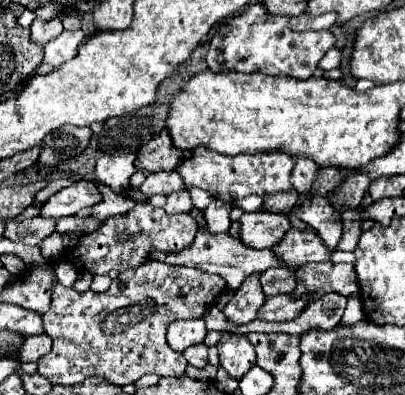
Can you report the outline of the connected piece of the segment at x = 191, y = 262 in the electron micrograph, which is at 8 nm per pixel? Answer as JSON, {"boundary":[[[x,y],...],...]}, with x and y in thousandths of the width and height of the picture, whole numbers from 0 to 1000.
{"boundary":[[[477,527],[472,532],[474,549],[486,559],[491,582],[486,597],[481,597],[481,613],[437,638],[437,643],[402,643],[402,638],[378,638],[368,653],[383,653],[383,658],[398,658],[398,663],[412,663],[412,668],[442,668],[442,673],[481,673],[481,678],[496,678],[506,689],[526,689],[526,694],[541,694],[541,699],[556,699],[556,714],[570,734],[585,734],[600,714],[600,704],[620,699],[625,689],[654,689],[659,678],[679,678],[679,673],[694,673],[694,658],[689,648],[669,633],[669,628],[654,628],[654,633],[630,633],[630,628],[605,628],[605,618],[595,618],[595,608],[580,608],[570,603],[560,587],[556,592],[521,592],[506,580],[509,557],[504,537]]]}

